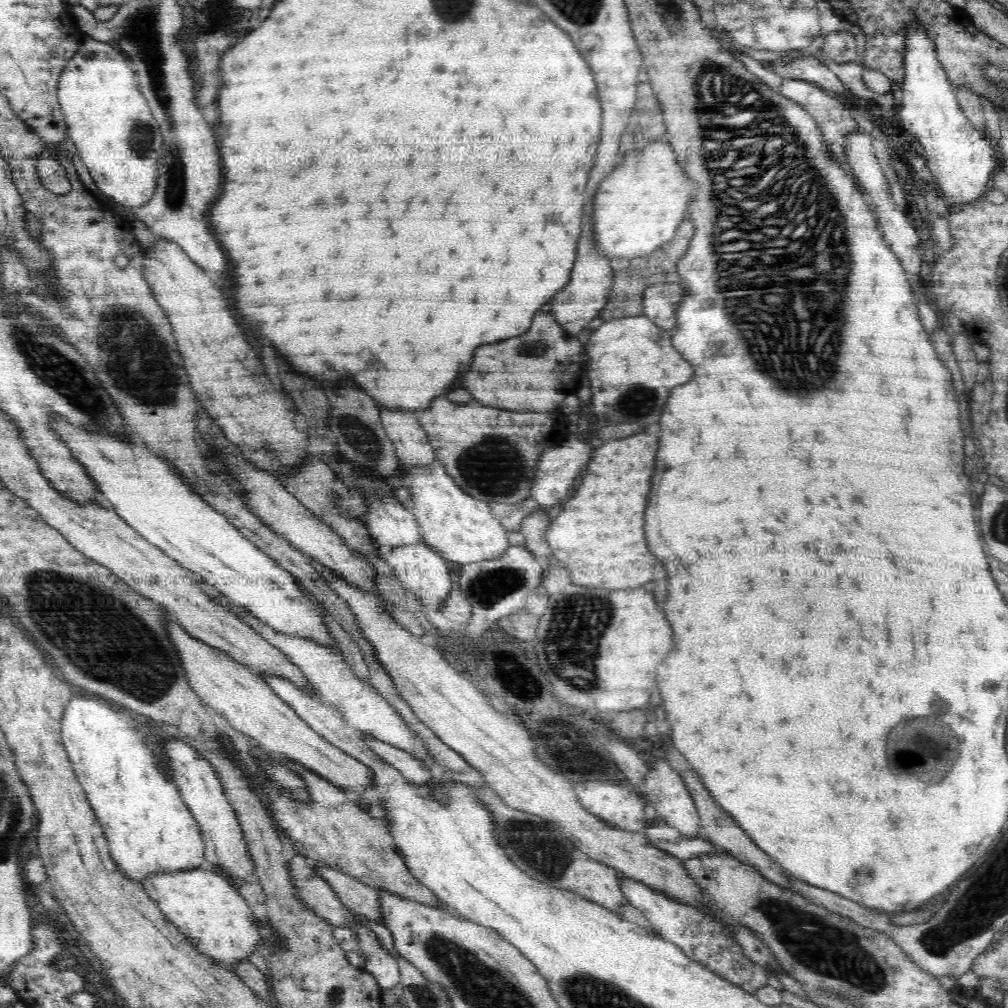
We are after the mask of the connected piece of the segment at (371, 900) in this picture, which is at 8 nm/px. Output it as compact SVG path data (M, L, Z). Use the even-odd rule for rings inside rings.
M314 867L319 876L330 885L342 904L345 904L351 912L381 924L381 900L378 889L331 867Z

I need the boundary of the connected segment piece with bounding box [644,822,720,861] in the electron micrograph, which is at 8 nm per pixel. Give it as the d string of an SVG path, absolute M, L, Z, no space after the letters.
M656 822L647 825L644 833L650 839L650 844L680 858L682 861L697 856L714 855L720 851L708 840L683 836L679 830L668 825L662 826Z

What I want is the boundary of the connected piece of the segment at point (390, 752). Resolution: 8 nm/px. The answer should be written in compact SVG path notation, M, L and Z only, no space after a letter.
M366 736L364 740L378 757L396 768L406 781L420 787L420 785L428 782L430 778L434 778L434 768L428 768L421 760L416 760L410 753L392 747L386 742L380 742L373 736Z

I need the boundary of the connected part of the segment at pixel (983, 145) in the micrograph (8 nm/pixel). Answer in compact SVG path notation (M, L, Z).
M912 21L907 28L904 58L905 75L900 116L897 120L901 130L918 138L924 148L926 165L932 171L936 188L948 202L948 208L969 205L984 198L988 182L1000 166L997 147L978 131L966 117L957 101L952 83L938 62L935 45L924 25Z

